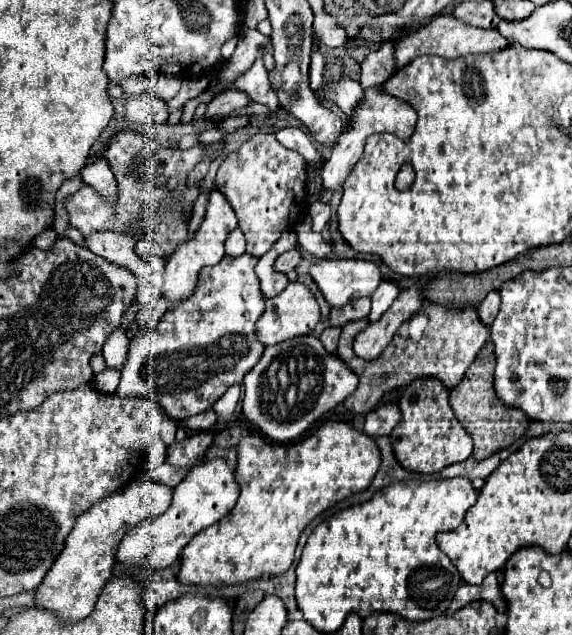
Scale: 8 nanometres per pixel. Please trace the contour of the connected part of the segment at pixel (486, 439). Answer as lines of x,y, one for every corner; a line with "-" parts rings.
486,343
486,347
478,353
474,365
466,371
464,379
450,391
450,405
456,413
460,425
468,431
474,441
472,457
482,461
496,451
506,449
516,439
520,439
530,425
530,419
518,409
506,409
494,393
494,345

